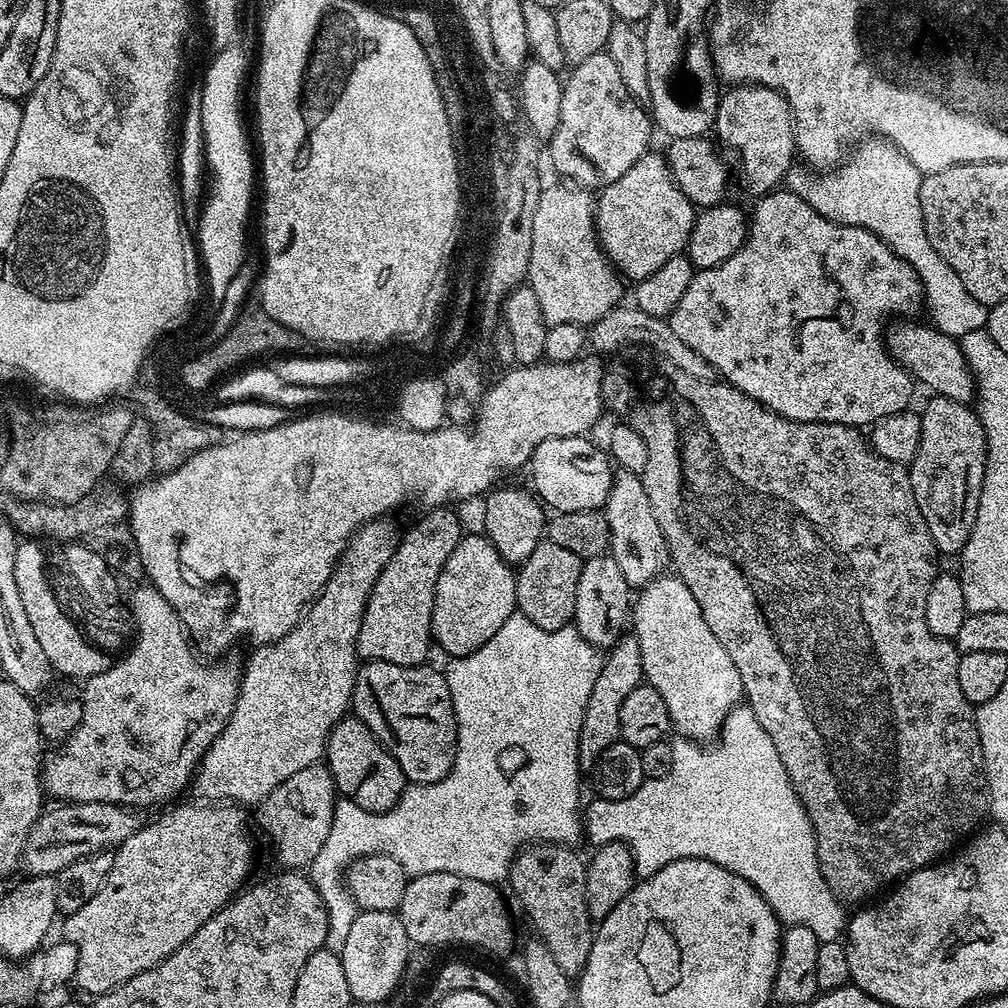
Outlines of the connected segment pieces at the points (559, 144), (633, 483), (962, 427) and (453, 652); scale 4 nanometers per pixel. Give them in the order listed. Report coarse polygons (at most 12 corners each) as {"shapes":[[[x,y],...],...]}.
{"shapes":[[[606,50],[563,81],[551,167],[581,188],[649,151],[649,109]],[[620,470],[602,511],[630,589],[669,567],[637,473]],[[933,395],[908,473],[937,553],[970,538],[986,434]],[[461,535],[436,583],[432,639],[478,650],[517,611],[516,572]]]}

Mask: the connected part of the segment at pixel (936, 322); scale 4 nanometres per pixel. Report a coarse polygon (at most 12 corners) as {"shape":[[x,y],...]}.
{"shape":[[865,138],[835,170],[793,167],[787,191],[870,230],[924,283],[933,328],[987,329],[989,305],[930,246],[922,173]]}

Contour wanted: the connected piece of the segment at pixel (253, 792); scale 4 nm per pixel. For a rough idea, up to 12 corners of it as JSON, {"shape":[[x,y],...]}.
{"shape":[[361,526],[297,624],[251,649],[197,797],[256,806],[321,763],[352,702],[368,595]]}

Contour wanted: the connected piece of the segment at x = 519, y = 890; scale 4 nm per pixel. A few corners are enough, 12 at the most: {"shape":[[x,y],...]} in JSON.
{"shape":[[517,851],[507,883],[569,976],[590,958],[585,857]]}

